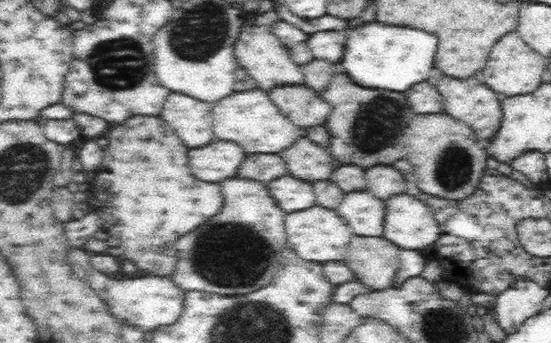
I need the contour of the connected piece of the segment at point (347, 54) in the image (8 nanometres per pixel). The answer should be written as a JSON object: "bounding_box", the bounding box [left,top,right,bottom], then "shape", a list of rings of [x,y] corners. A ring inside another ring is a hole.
{"bounding_box":[339,24,436,92],"shape":[[[370,24],[360,26],[345,32],[344,56],[339,64],[342,71],[352,78],[354,84],[362,88],[374,90],[390,90],[390,92],[406,92],[414,84],[430,78],[432,72],[432,58],[436,52],[436,38],[422,30],[382,26]]]}

